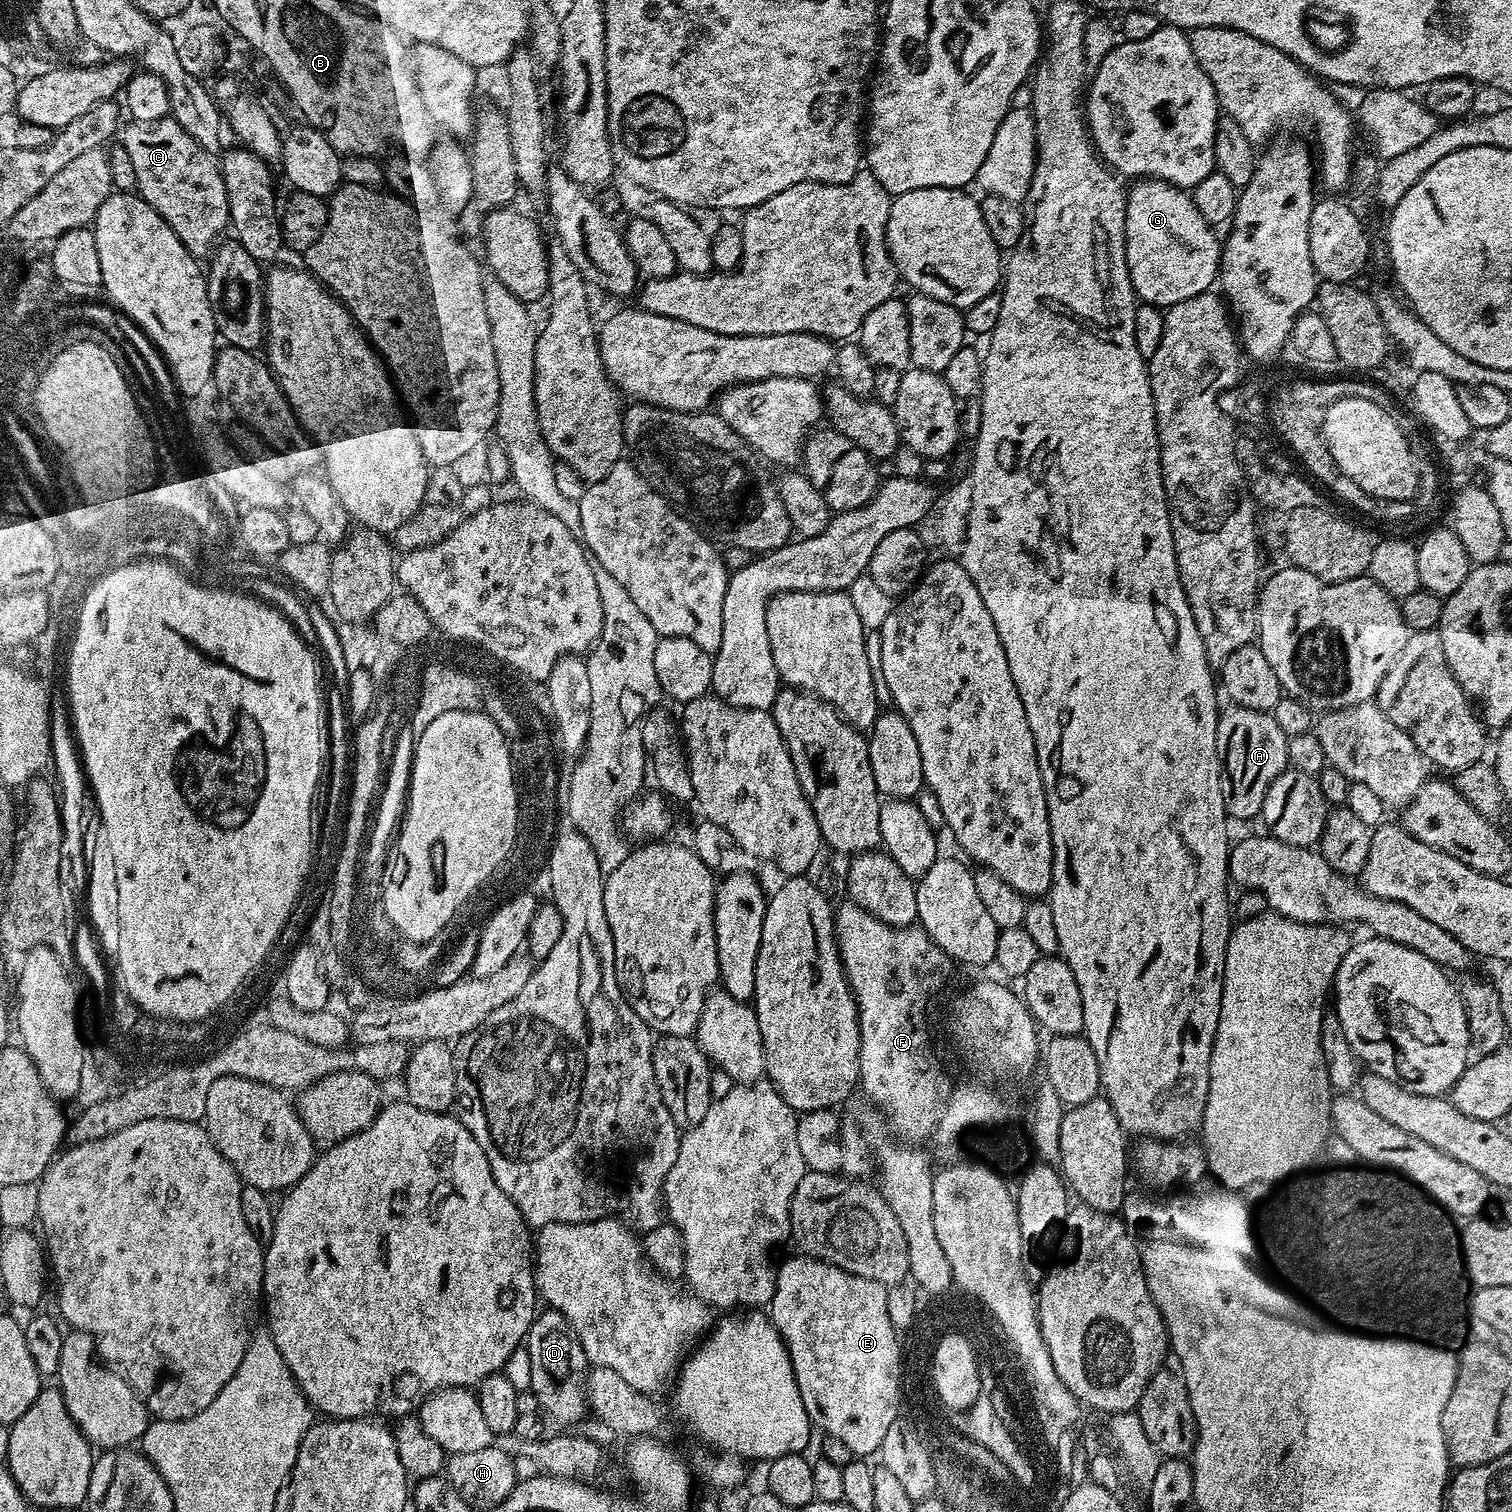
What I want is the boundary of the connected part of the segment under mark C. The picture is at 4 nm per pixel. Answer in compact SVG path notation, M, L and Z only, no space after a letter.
M165 118L154 122L132 120L128 122L128 125L126 124L122 128L122 136L124 134L122 143L126 148L126 153L130 154L131 165L134 166L137 179L135 191L167 222L170 230L174 230L182 246L186 246L186 250L190 250L192 256L207 257L213 251L217 241L225 235L224 228L226 232L230 224L226 183L220 173L217 157L206 151L201 144L194 142L174 119Z

